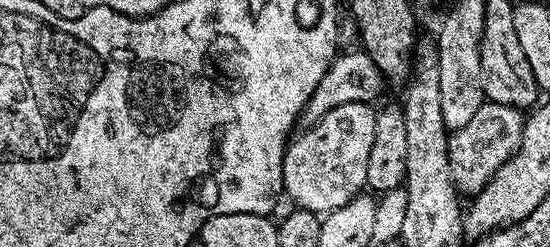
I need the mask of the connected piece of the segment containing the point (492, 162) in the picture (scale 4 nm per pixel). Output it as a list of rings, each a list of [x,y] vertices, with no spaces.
[[[487,101],[471,116],[467,125],[450,134],[449,168],[453,174],[453,186],[462,196],[472,197],[481,192],[497,170],[516,153],[523,137],[525,120],[526,116],[518,108]]]

